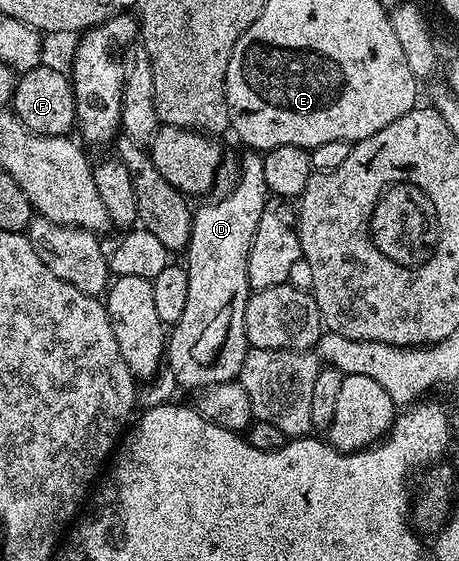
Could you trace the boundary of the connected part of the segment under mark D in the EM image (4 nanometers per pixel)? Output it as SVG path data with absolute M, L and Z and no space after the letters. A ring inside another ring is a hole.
M257 153L245 154L249 155L241 159L241 176L238 177L237 184L222 199L217 199L214 203L205 203L201 208L198 206L194 210L191 241L184 256L186 259L183 259L188 281L186 308L170 330L165 357L167 369L169 367L176 381L187 389L195 389L194 391L236 380L241 374L249 348L244 324L246 305L251 294L247 277L247 257L251 253L255 229L259 229L259 217L263 217L269 190L267 181L263 181L262 156Z

